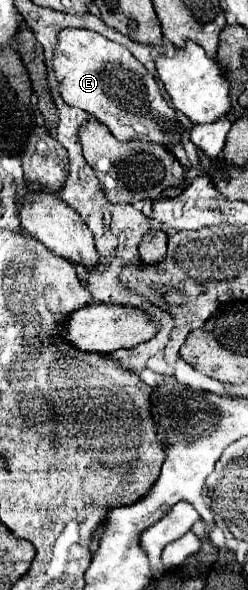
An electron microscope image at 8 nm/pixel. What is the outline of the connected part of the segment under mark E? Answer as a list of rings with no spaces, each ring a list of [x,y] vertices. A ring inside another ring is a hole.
[[[64,28],[58,32],[52,70],[56,74],[58,92],[62,100],[70,106],[82,108],[84,112],[92,114],[98,122],[108,126],[108,130],[118,140],[154,140],[156,144],[164,144],[164,146],[170,142],[180,142],[182,136],[180,136],[176,112],[162,98],[154,76],[128,52],[126,46],[112,42],[94,30]]]

